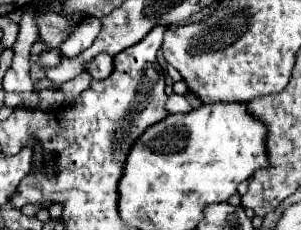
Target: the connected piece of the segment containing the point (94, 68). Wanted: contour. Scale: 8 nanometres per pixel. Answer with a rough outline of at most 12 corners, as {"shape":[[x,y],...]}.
{"shape":[[97,55],[89,63],[93,79],[105,79],[113,73],[113,57]]}

